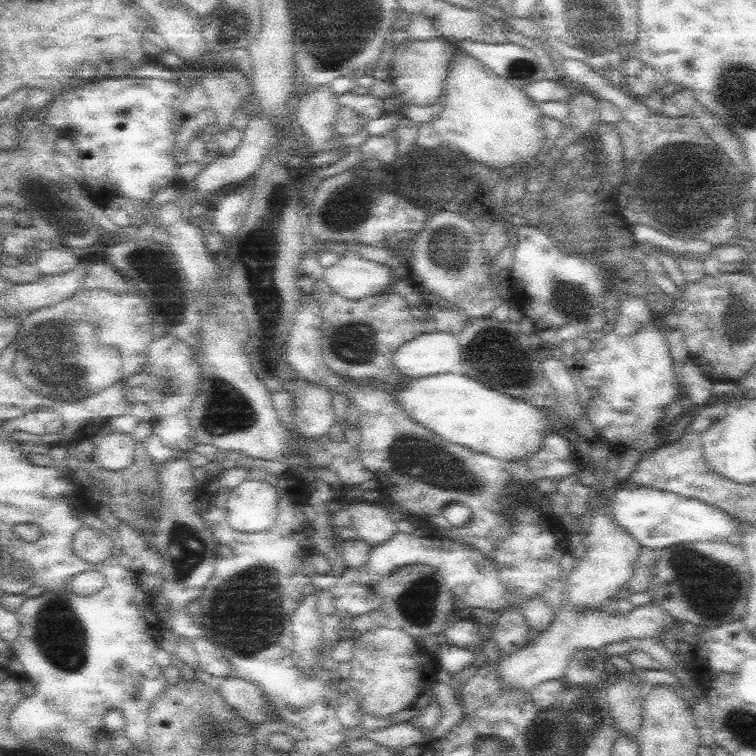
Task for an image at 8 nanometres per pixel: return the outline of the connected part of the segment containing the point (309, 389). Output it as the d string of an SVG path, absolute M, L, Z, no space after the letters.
M306 380L293 381L284 390L292 392L294 410L290 423L307 438L324 437L337 421L334 414L334 392L328 387Z

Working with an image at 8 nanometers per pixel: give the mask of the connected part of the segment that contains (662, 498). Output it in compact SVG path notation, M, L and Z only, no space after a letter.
M639 486L634 489L616 489L609 493L606 501L612 520L628 530L642 546L654 550L662 550L680 542L730 541L736 545L742 544L742 534L732 516L697 498L686 498L675 492Z

